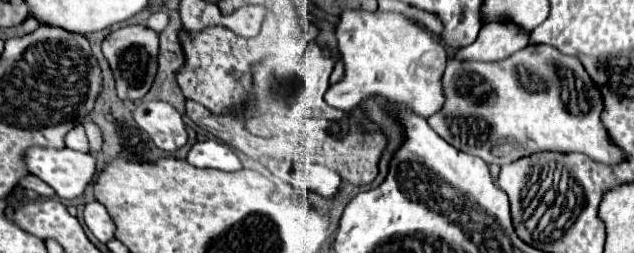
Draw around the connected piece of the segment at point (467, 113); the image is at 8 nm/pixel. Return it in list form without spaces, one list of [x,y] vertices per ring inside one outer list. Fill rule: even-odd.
[[[526,45],[524,49],[520,49],[520,51],[516,51],[514,55],[510,55],[510,57],[506,57],[504,61],[496,61],[496,63],[484,63],[484,61],[458,61],[458,59],[454,59],[454,57],[448,57],[448,63],[446,63],[446,71],[444,71],[444,75],[442,75],[442,93],[444,93],[444,105],[442,105],[442,109],[438,111],[438,113],[434,113],[434,115],[430,115],[428,117],[428,125],[444,139],[444,141],[448,141],[452,147],[456,147],[456,149],[460,149],[460,151],[464,151],[464,153],[470,153],[470,155],[476,155],[476,157],[480,157],[480,159],[484,159],[488,165],[492,165],[492,163],[496,163],[496,165],[506,165],[506,163],[512,163],[512,161],[516,161],[516,159],[520,159],[520,157],[528,157],[528,155],[532,155],[532,153],[536,153],[536,151],[560,151],[560,153],[586,153],[588,157],[592,157],[594,161],[598,161],[598,163],[618,163],[618,149],[616,149],[616,145],[612,145],[612,143],[608,143],[606,141],[606,129],[602,129],[602,123],[600,123],[600,113],[602,113],[602,97],[598,95],[598,89],[594,89],[596,91],[596,95],[588,95],[588,87],[592,87],[594,89],[594,85],[592,85],[592,81],[588,79],[588,73],[580,67],[580,61],[576,59],[576,57],[566,57],[566,55],[562,55],[558,49],[554,49],[552,45]],[[564,59],[568,59],[568,61],[572,61],[572,65],[570,67],[562,67],[562,69],[574,69],[574,75],[576,75],[576,79],[580,79],[582,81],[582,85],[584,85],[584,99],[586,99],[586,109],[580,109],[578,113],[570,113],[570,109],[566,109],[566,105],[562,103],[562,99],[560,99],[560,81],[558,81],[558,75],[556,75],[556,63],[558,65],[562,65],[562,61]]]

